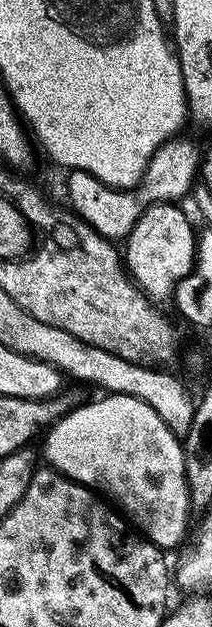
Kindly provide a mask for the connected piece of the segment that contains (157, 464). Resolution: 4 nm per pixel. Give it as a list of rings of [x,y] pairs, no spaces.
[[[117,393],[103,396],[95,403],[83,402],[45,432],[45,462],[95,492],[106,490],[105,494],[151,543],[163,549],[174,547],[192,516],[183,444],[145,398]]]

